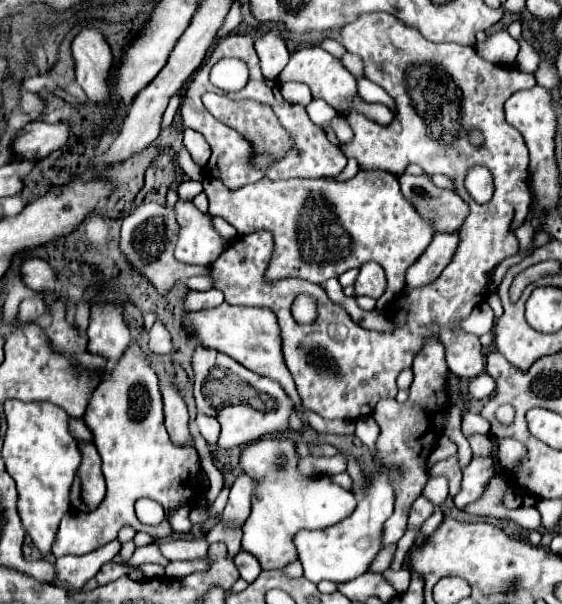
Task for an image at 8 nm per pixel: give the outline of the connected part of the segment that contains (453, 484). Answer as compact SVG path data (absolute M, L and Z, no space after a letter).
M452 455L452 457L444 459L444 461L438 461L432 467L430 475L432 477L434 475L446 475L449 481L449 496L453 498L460 491L462 483L462 472L460 463L458 463L458 455Z

